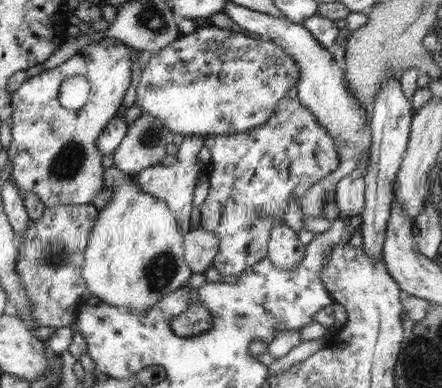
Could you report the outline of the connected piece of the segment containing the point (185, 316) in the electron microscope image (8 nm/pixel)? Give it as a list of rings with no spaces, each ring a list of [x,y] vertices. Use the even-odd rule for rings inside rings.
[[[191,300],[188,308],[170,319],[171,330],[179,337],[207,333],[212,326],[211,312],[199,300]]]

